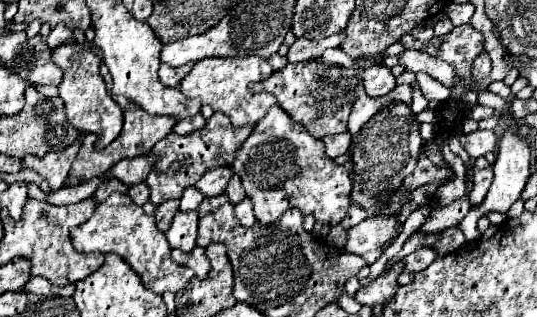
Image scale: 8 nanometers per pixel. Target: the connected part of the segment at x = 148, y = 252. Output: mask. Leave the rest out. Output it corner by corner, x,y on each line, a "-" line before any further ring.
118,192
110,194
102,204
96,206
96,212
88,222
70,230
70,238
78,252
104,252
104,254
114,252
114,254
118,254
122,260
126,260
130,264
130,268
134,272
138,272
142,276
144,286
148,286
156,294
180,292
194,276
194,270
172,262
172,258
170,258
172,248
170,248
164,232
160,232
156,228
154,216
144,214
144,210
140,206
136,206
128,194
118,194

